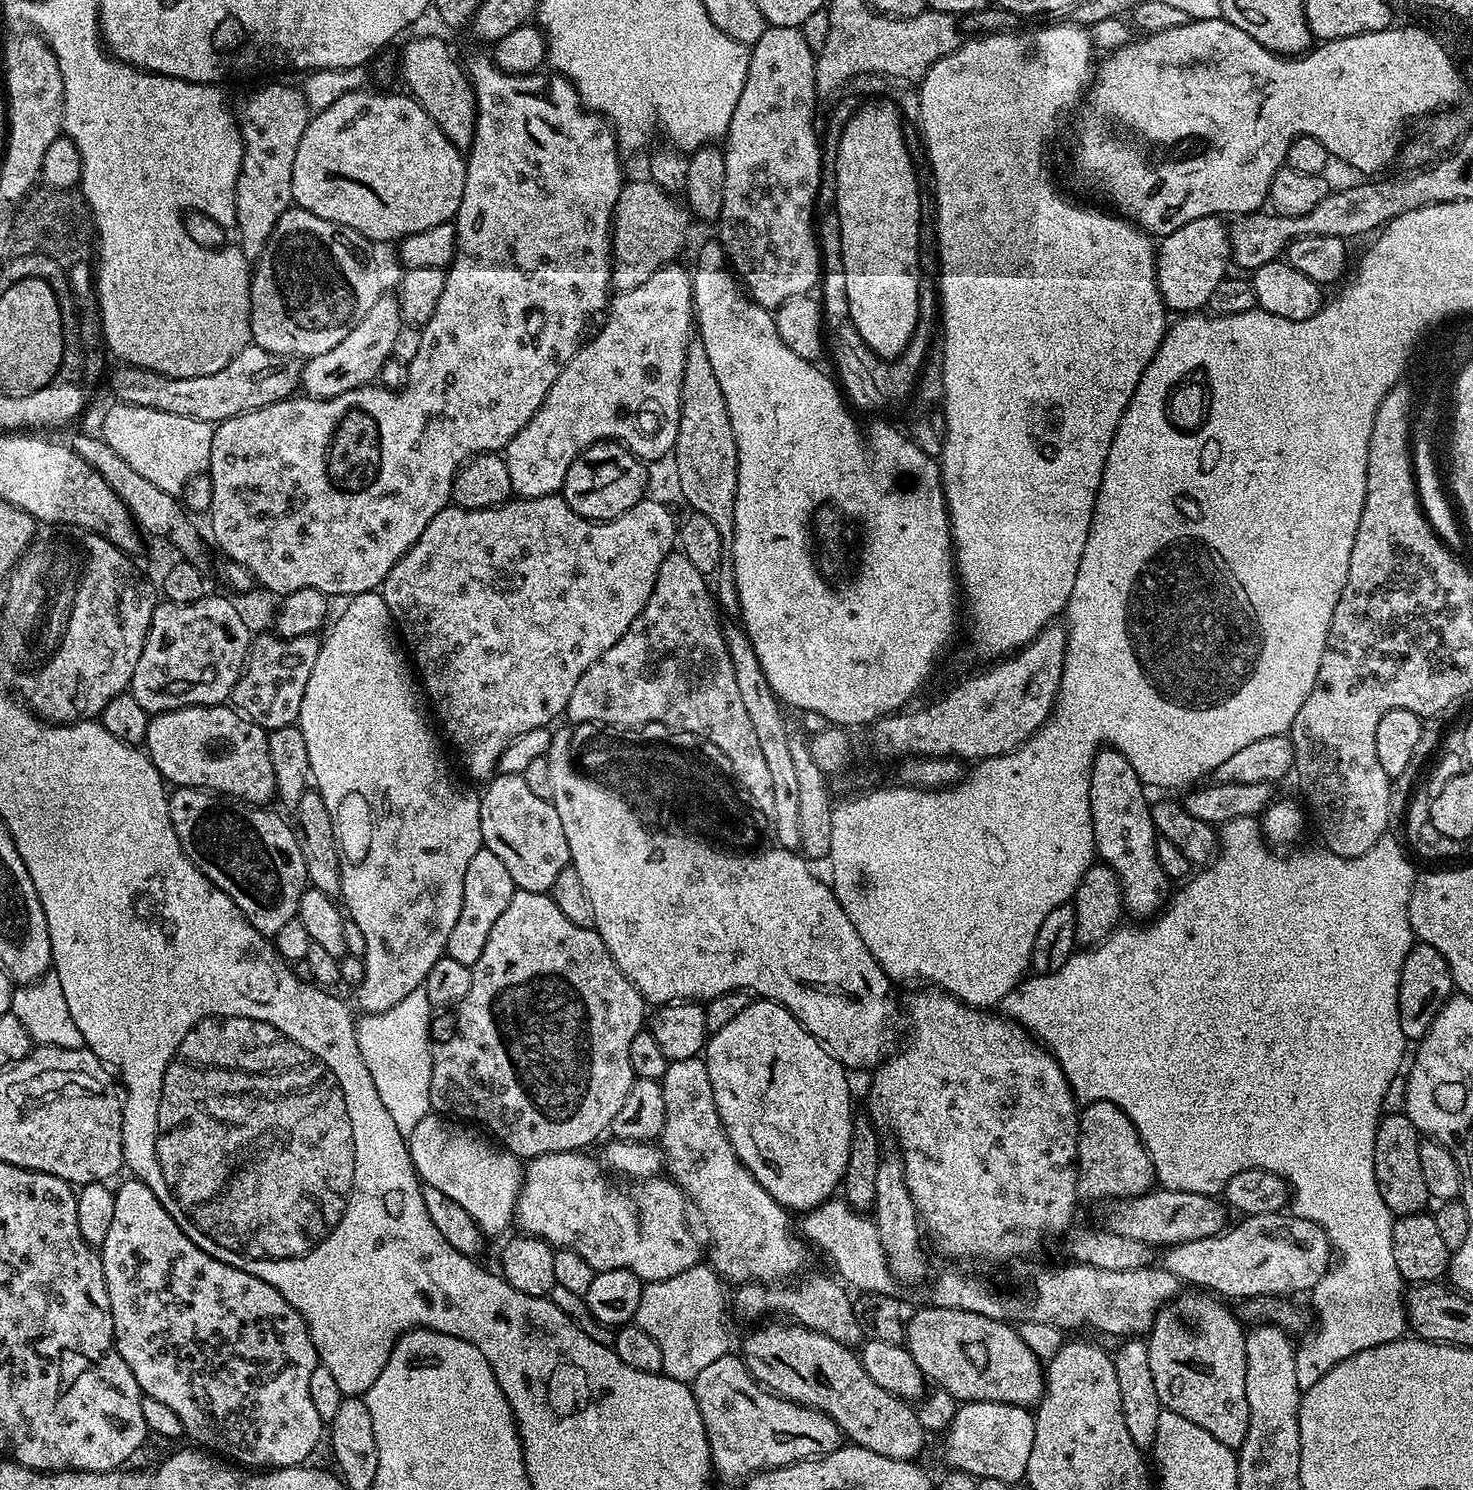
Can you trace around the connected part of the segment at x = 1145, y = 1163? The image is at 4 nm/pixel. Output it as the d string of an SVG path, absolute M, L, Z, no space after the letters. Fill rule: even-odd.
M1095 1100L1081 1109L1079 1122L1079 1146L1077 1156L1077 1172L1080 1175L1078 1192L1081 1197L1089 1196L1092 1200L1131 1200L1133 1196L1142 1196L1153 1191L1157 1183L1153 1162L1149 1157L1137 1128L1126 1113L1116 1103Z

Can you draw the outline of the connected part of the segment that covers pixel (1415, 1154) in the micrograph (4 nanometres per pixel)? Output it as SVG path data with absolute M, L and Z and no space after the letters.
M1403 1111L1381 1115L1374 1142L1374 1174L1378 1190L1382 1194L1382 1202L1386 1202L1393 1217L1409 1216L1415 1212L1425 1211L1428 1206L1426 1204L1430 1202L1420 1161L1421 1139L1421 1132Z

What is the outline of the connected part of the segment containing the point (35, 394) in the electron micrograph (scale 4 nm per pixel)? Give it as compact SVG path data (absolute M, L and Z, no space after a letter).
M96 332L96 338L90 342L70 342L70 338L64 338L60 369L46 386L28 393L29 398L34 398L34 422L24 422L24 430L64 428L75 416L82 415L104 372L104 356L106 357L104 332Z

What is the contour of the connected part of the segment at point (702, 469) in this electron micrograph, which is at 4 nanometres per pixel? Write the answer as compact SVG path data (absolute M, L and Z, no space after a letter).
M698 338L689 343L686 366L682 370L675 456L676 480L689 509L710 518L710 522L718 526L720 537L725 542L731 541L734 534L734 498L738 490L738 446L734 442L726 398L722 398L722 386L718 386L706 346Z

